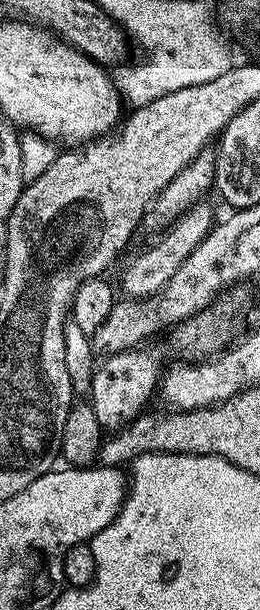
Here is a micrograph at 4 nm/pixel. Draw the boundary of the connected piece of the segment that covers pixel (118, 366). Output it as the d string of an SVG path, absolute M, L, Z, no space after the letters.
M149 347L128 349L116 353L114 357L106 357L96 366L93 383L87 397L91 402L95 418L106 434L112 435L125 429L136 417L146 412L149 400L154 400L163 376L161 357Z

